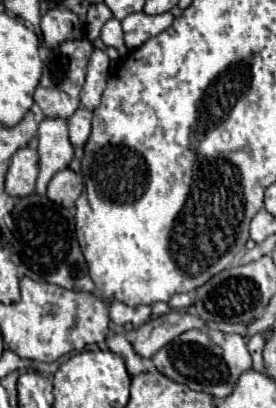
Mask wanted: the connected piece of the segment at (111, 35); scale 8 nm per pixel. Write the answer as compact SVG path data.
M115 18L107 20L107 24L103 26L103 32L101 32L101 38L103 38L103 44L105 44L107 48L109 48L109 46L115 46L121 56L127 52L125 42L123 42L123 32L121 32L121 28L119 28L119 20L115 20Z

